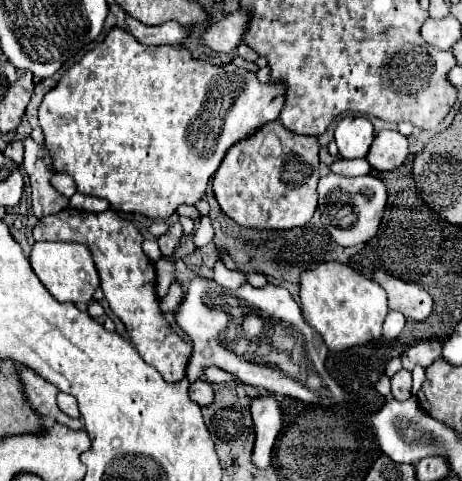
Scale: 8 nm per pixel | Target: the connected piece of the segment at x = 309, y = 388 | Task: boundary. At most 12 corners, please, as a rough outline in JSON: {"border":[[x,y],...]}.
{"border":[[195,277],[189,383],[215,365],[305,403],[349,401],[283,287]]}

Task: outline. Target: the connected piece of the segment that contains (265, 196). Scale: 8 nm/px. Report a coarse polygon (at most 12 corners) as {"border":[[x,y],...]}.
{"border":[[281,121],[213,175],[239,225],[291,229],[317,207],[319,141]]}

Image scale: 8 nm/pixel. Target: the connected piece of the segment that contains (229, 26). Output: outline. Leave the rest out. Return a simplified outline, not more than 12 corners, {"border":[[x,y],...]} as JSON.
{"border":[[237,9],[205,31],[203,43],[229,53],[241,43],[245,11]]}

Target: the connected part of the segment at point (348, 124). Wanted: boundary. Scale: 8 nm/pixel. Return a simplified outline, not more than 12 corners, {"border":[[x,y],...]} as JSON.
{"border":[[343,117],[335,141],[343,159],[365,157],[375,137],[367,117]]}

